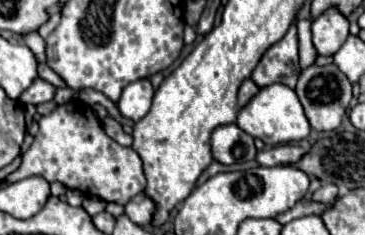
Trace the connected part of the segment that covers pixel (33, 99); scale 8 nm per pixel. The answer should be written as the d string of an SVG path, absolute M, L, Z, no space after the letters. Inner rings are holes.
M35 78L33 80L33 84L23 92L23 96L19 98L23 104L41 104L41 102L49 102L49 100L53 100L53 96L55 96L55 86L53 84L49 84L49 82L45 82L43 78Z

